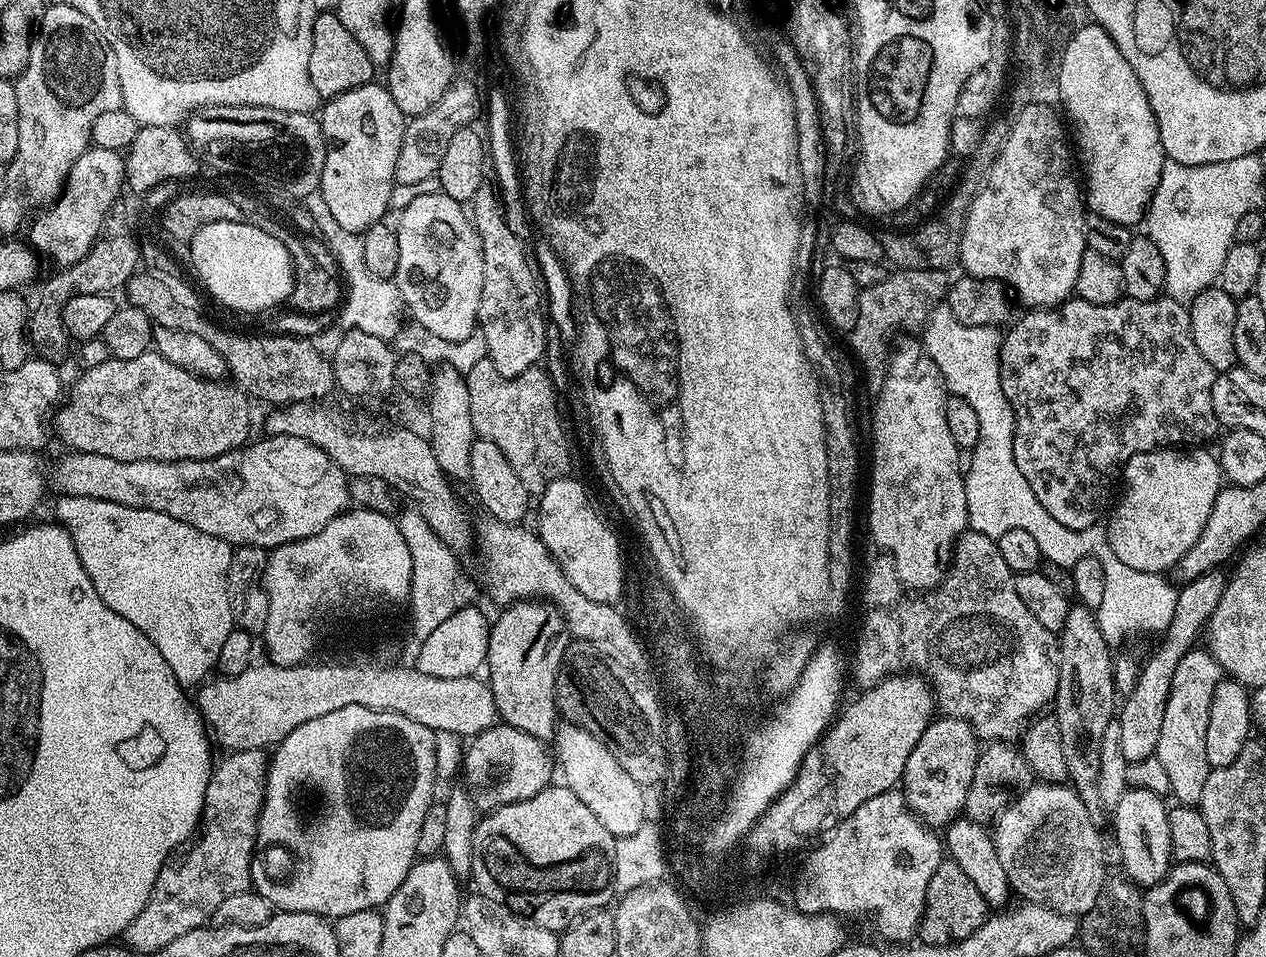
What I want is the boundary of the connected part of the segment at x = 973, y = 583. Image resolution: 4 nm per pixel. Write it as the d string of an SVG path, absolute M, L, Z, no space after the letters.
M971 530L963 532L944 581L923 598L909 595L891 559L873 562L864 580L864 625L856 640L856 657L850 660L850 676L868 684L864 686L876 686L885 676L905 670L923 676L932 685L935 707L945 716L959 716L984 742L1019 741L1030 721L1055 701L1060 673L1057 633L1046 630L1030 614L1026 602L1016 593L1014 573L1006 566L993 537Z

